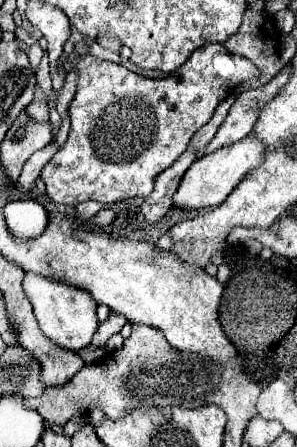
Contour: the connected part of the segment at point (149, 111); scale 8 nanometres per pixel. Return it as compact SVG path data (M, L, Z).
M218 42L194 50L180 72L166 78L146 78L90 54L80 58L76 70L80 78L70 104L68 140L40 172L50 200L70 206L86 200L110 206L118 200L150 196L154 178L186 150L194 132L212 118L216 106L238 84L260 74L248 58L228 52Z

